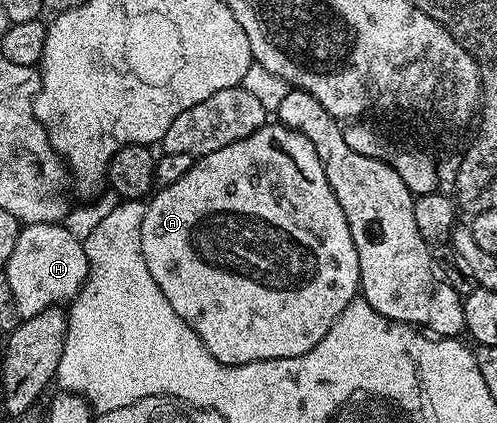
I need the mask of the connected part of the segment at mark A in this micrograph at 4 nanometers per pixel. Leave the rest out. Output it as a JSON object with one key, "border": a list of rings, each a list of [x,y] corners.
{"border":[[[278,121],[264,123],[261,129],[257,129],[257,133],[249,133],[249,137],[233,145],[225,145],[225,149],[198,156],[192,162],[189,173],[185,173],[185,177],[173,181],[173,185],[168,187],[159,187],[150,196],[145,209],[145,221],[141,221],[141,253],[145,257],[145,265],[149,265],[149,273],[153,273],[153,281],[157,281],[169,305],[173,305],[177,317],[181,317],[190,325],[193,333],[197,333],[197,337],[205,345],[205,349],[209,349],[209,353],[226,367],[309,353],[309,349],[313,349],[313,345],[317,345],[317,341],[325,337],[333,321],[341,317],[343,310],[361,291],[357,245],[353,245],[349,221],[345,221],[345,213],[325,177],[321,157],[317,157],[317,149],[313,149],[313,141],[309,141],[309,137],[289,129]]]}

